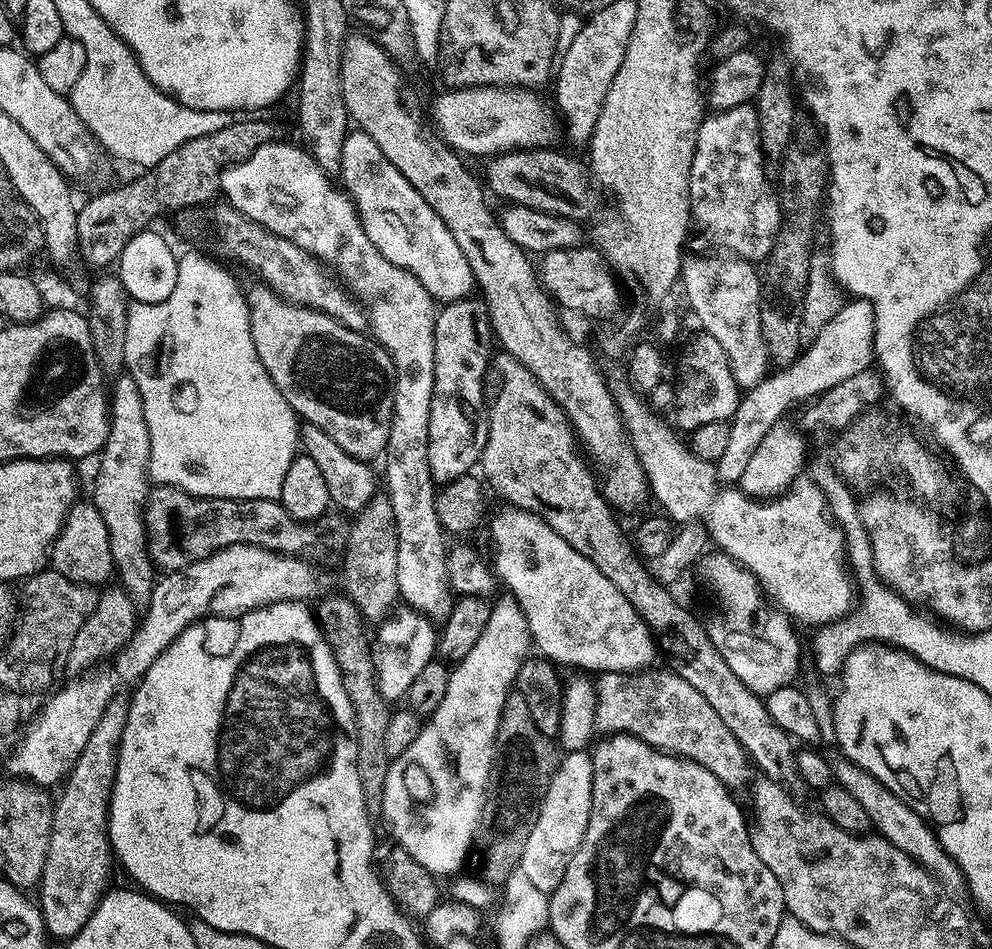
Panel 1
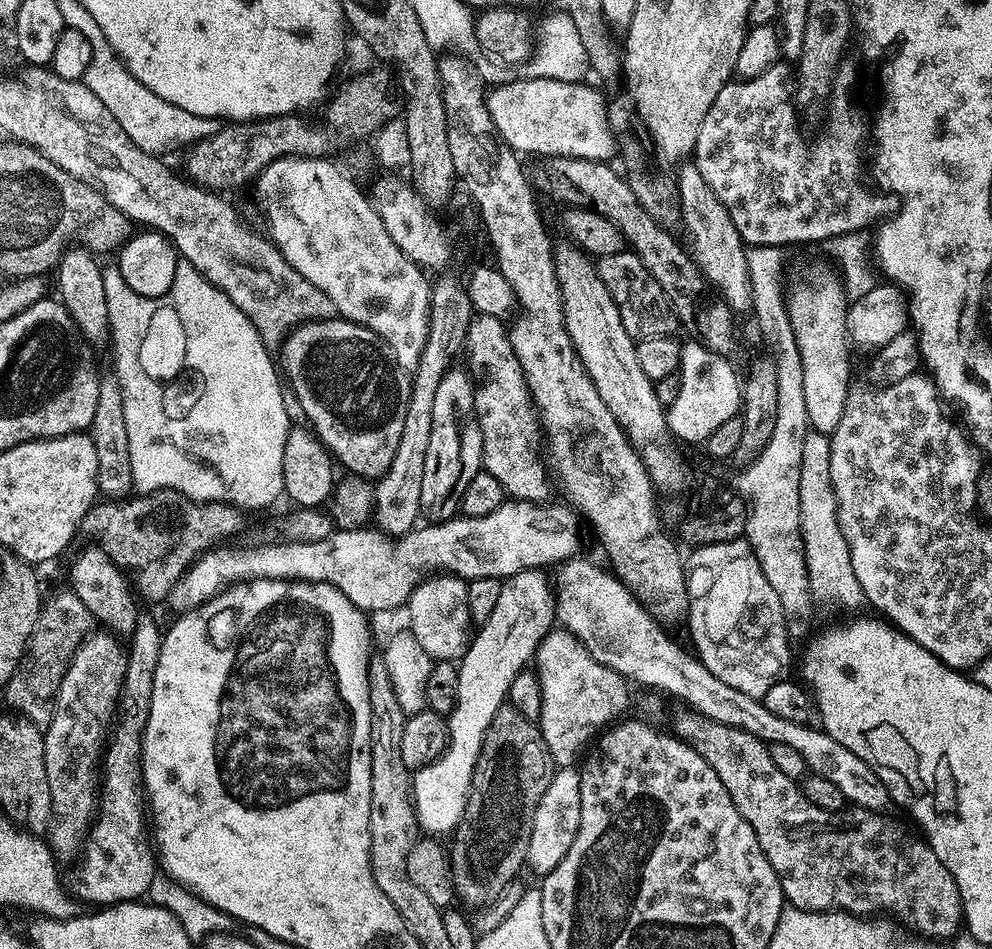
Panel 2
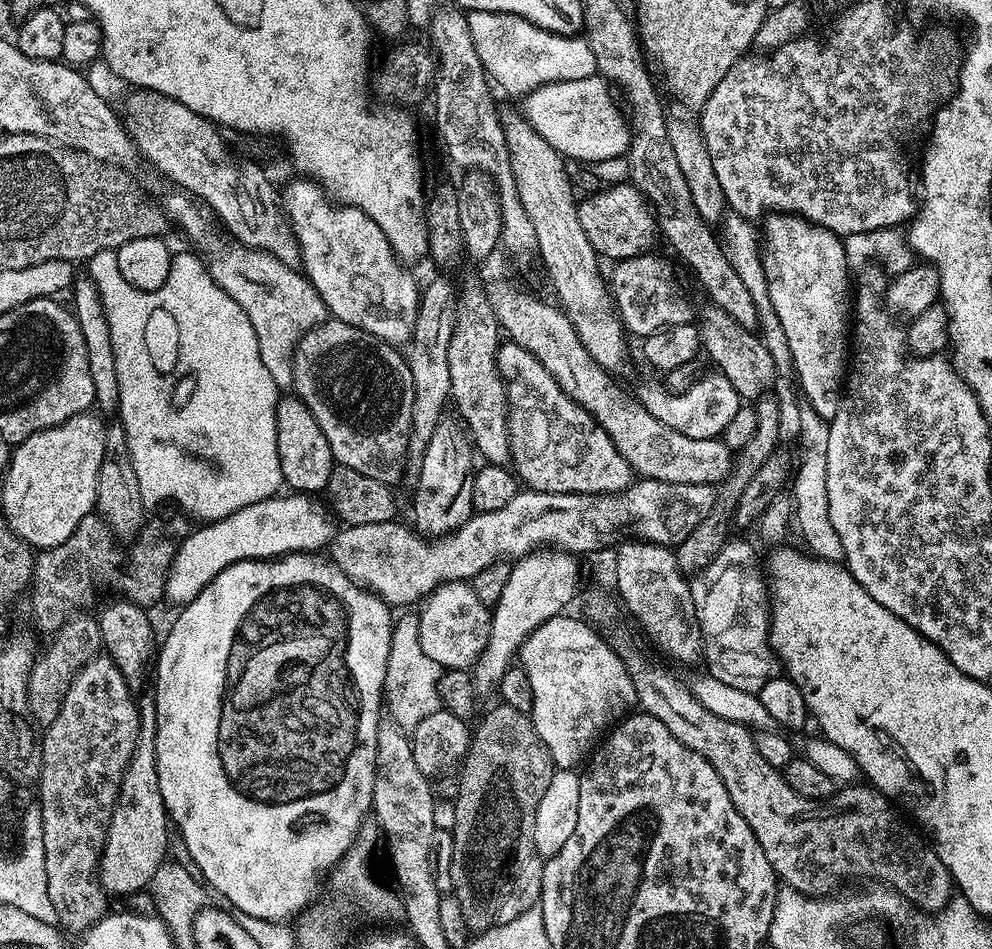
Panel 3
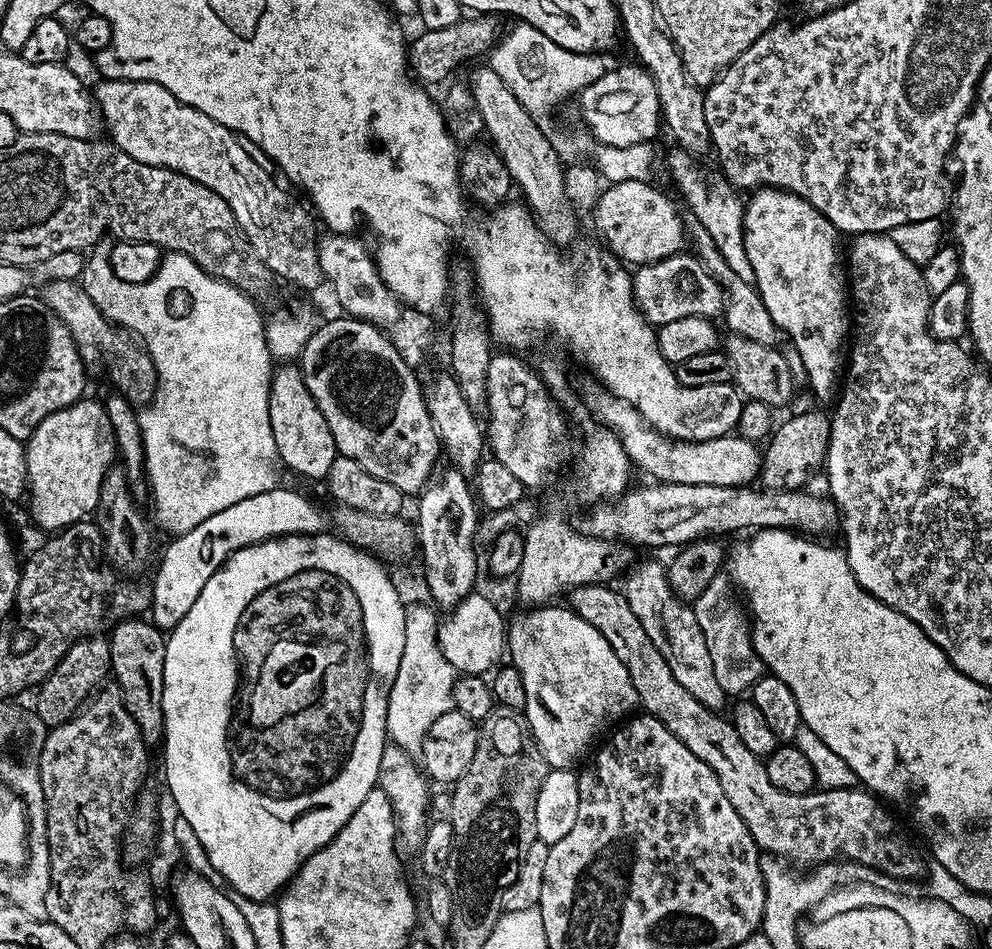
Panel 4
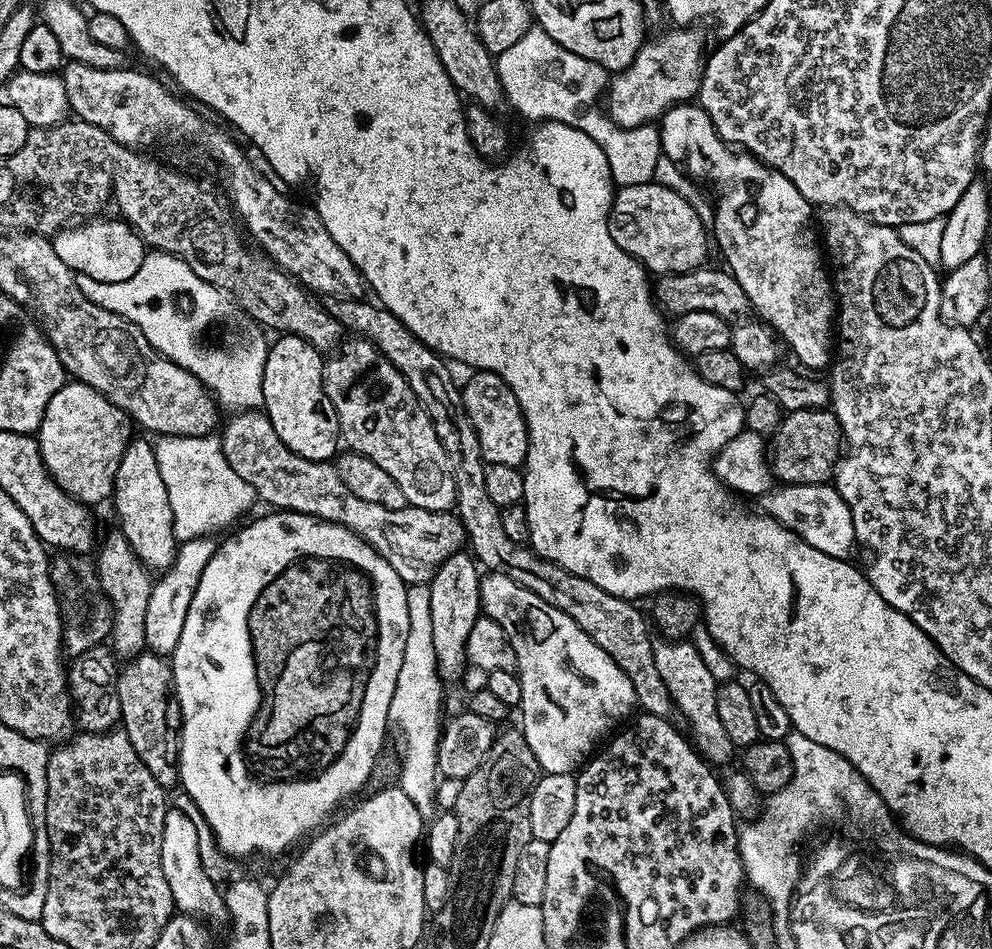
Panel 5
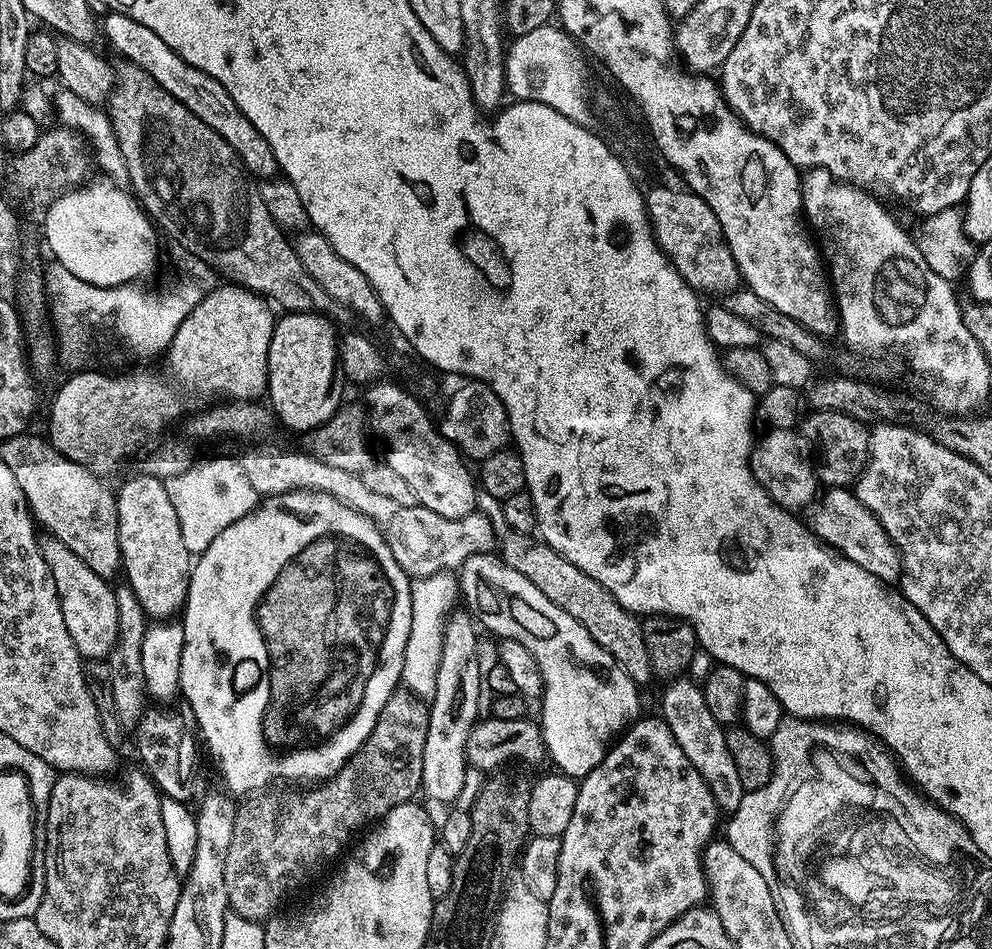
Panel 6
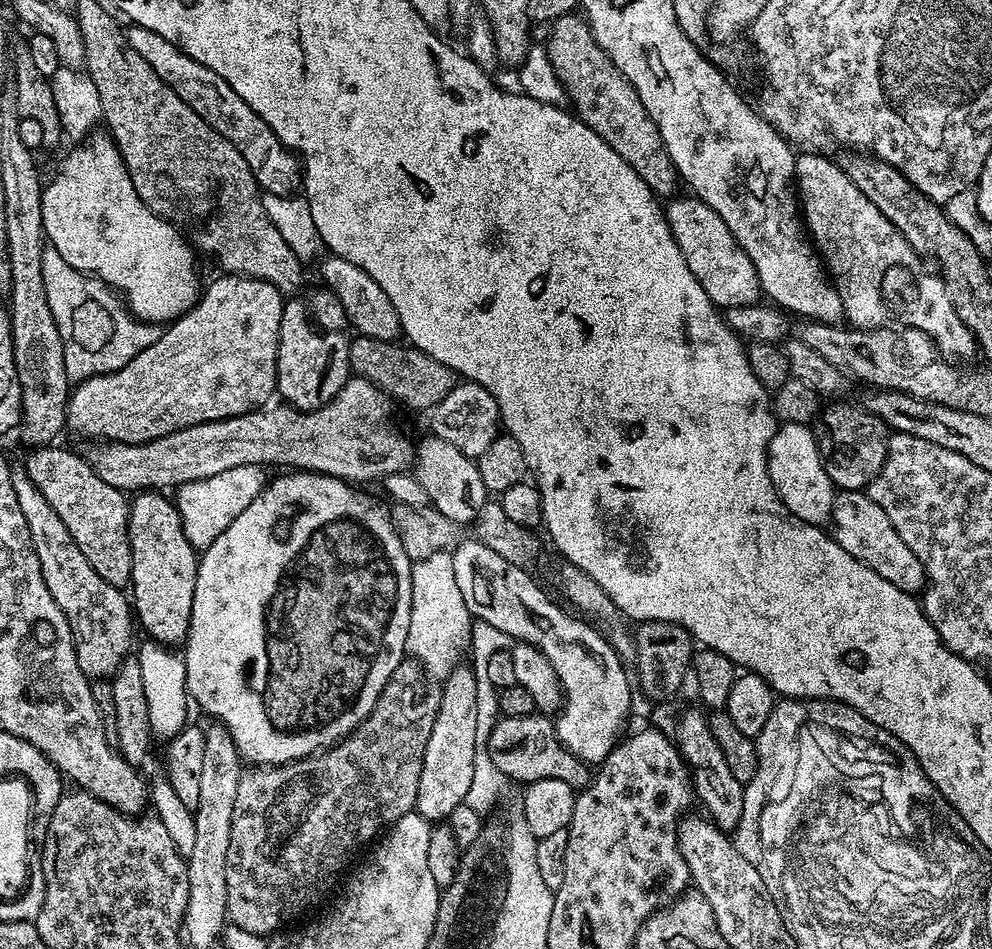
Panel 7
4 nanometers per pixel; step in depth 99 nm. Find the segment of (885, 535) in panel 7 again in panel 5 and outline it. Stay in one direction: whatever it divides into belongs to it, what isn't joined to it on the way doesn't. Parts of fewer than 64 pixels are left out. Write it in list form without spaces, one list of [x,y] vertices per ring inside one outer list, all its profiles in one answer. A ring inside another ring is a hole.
[[[781,483],[759,497],[758,504],[763,515],[774,518],[782,526],[786,526],[795,536],[800,536],[802,542],[814,546],[814,550],[822,550],[822,554],[830,554],[830,558],[846,561],[853,559],[852,551],[857,551],[858,545],[850,506],[846,506],[842,494],[831,483]]]

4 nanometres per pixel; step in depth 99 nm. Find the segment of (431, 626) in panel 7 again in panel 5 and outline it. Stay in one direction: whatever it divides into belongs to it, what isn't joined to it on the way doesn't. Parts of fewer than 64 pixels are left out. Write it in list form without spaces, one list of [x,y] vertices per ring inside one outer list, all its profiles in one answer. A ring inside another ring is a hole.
[[[409,584],[406,594],[406,606],[410,614],[410,630],[406,634],[406,650],[402,650],[402,670],[398,670],[398,682],[394,686],[394,698],[390,698],[388,723],[393,729],[400,731],[400,740],[404,743],[404,753],[400,756],[400,780],[398,786],[418,806],[418,810],[428,818],[437,811],[436,780],[438,769],[436,759],[438,750],[434,746],[420,748],[420,728],[416,724],[408,724],[408,712],[436,712],[444,700],[445,685],[440,679],[440,671],[436,668],[436,651],[434,650],[434,634],[430,630],[430,590],[428,584]]]

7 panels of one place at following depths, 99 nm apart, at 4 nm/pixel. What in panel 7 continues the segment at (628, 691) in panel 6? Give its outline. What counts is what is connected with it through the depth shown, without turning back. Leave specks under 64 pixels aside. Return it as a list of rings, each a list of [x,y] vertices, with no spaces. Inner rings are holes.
[[[477,538],[461,539],[451,553],[454,582],[458,582],[473,617],[504,636],[513,636],[513,641],[534,645],[550,658],[564,690],[564,703],[554,720],[556,739],[585,764],[603,764],[621,739],[620,731],[632,708],[632,688],[624,673],[625,665],[608,645],[607,636],[571,611],[563,612],[532,581],[528,570],[511,564]]]

